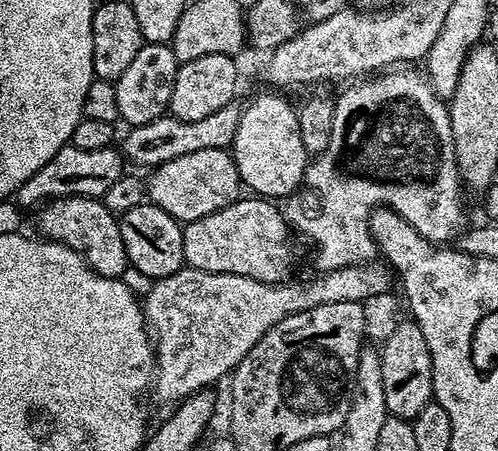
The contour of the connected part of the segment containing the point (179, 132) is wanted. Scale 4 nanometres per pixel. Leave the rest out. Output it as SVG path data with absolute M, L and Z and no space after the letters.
M233 101L222 105L222 109L210 113L210 117L201 117L198 121L182 121L172 114L165 113L159 119L146 125L131 128L124 139L122 154L129 164L137 163L140 167L151 169L166 161L174 161L174 157L186 157L186 153L198 153L198 149L231 148L236 130L240 124L241 104Z

